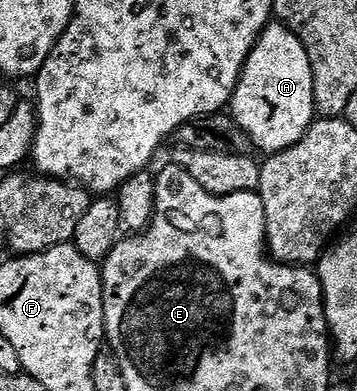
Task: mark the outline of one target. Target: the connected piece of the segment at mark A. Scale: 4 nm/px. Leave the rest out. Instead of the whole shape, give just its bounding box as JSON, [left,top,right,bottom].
[229,21,317,153]

